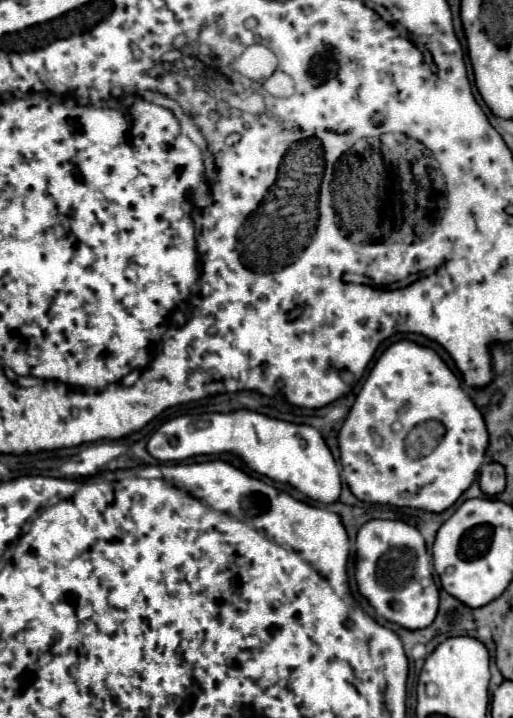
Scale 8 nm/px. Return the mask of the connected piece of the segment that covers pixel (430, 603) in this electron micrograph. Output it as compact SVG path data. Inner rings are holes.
M371 519L357 533L357 585L373 609L405 629L423 629L439 609L439 589L433 583L431 555L417 527L405 521ZM425 581L429 585L425 585Z

